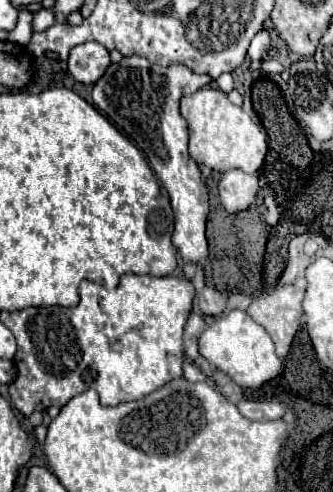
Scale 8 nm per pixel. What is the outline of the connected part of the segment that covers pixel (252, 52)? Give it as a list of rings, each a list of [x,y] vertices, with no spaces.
[[[261,29],[255,37],[253,37],[253,41],[251,41],[251,45],[249,45],[247,55],[253,59],[253,61],[263,61],[265,59],[265,55],[269,53],[269,49],[271,49],[271,35],[269,35],[271,31],[269,29]]]

